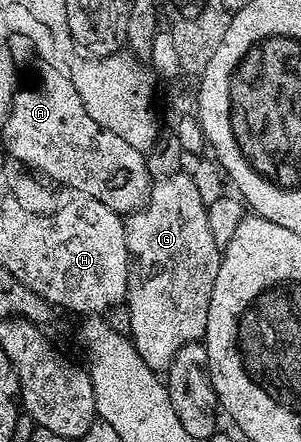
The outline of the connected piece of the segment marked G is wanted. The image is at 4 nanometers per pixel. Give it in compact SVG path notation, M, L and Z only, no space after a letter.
M179 171L164 180L155 181L148 203L124 220L126 246L129 257L134 261L126 297L130 312L130 339L142 362L157 374L167 373L170 362L174 362L174 354L178 354L182 346L203 341L210 294L220 269L222 250L214 242L214 234L210 234L206 196L191 179L195 180Z

